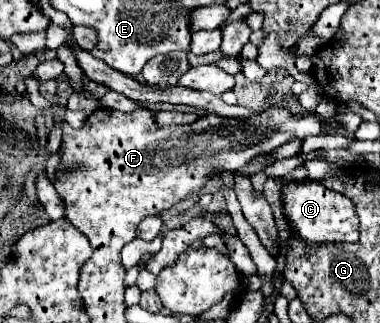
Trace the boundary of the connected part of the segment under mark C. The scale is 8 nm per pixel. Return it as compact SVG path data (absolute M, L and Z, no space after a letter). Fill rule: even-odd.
M292 181L282 185L282 201L284 201L284 215L292 221L294 231L308 243L354 243L358 241L358 213L356 205L342 193L336 193L320 183L314 181Z

